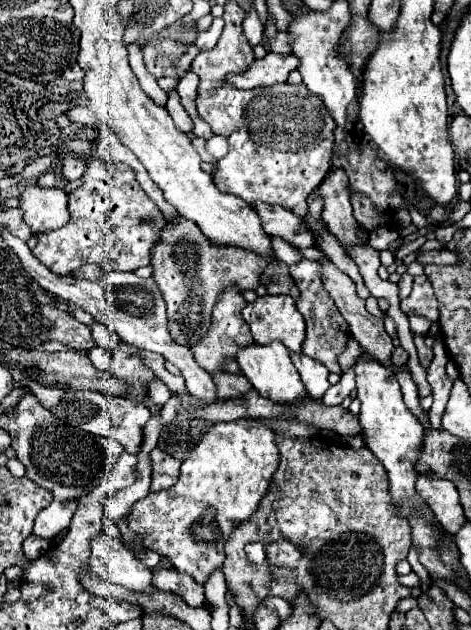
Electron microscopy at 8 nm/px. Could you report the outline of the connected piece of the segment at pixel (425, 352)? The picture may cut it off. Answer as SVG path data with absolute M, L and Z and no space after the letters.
M415 336L415 346L417 346L417 354L419 354L421 366L423 366L423 368L429 368L429 362L431 362L431 358L433 358L433 352L431 352L431 348L425 346L423 336Z

